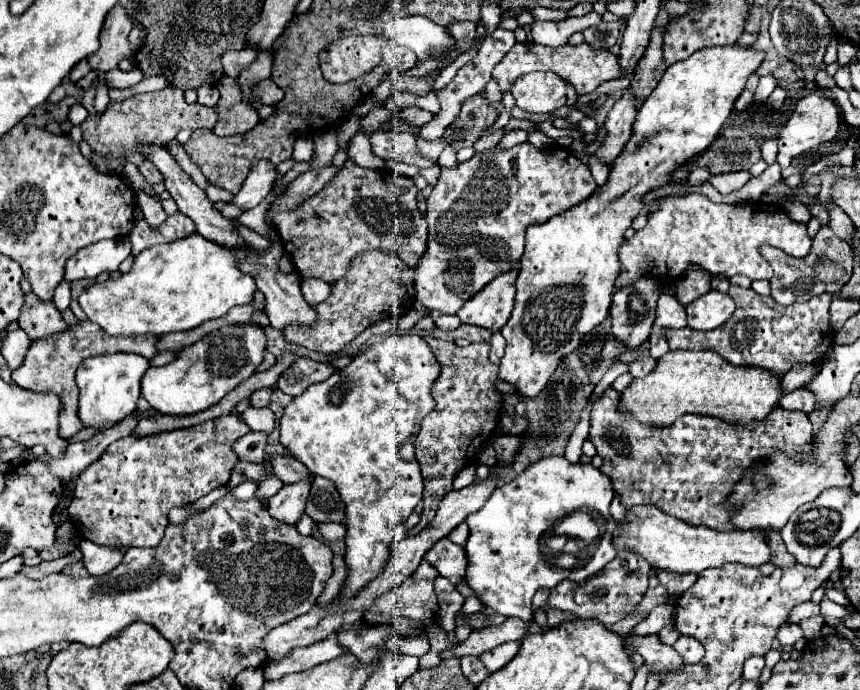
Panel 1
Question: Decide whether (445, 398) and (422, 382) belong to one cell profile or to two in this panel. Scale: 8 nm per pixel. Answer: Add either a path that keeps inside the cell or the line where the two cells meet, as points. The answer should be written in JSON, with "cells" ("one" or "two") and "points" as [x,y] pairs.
{"cells":"two","points":[[424,417],[436,409],[436,400],[432,395],[432,387],[436,384],[436,379],[440,376],[441,371],[440,364],[436,361],[436,358]]}

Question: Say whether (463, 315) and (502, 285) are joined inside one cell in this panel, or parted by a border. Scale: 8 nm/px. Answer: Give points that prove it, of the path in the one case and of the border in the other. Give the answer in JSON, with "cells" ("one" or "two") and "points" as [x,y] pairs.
{"cells":"one","points":[[482,298]]}

